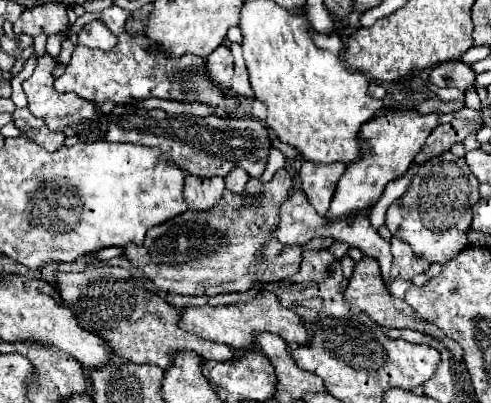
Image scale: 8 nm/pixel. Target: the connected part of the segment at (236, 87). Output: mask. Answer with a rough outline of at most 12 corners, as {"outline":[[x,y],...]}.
{"outline":[[230,44],[234,56],[232,90],[252,98],[252,86],[240,44]]}

